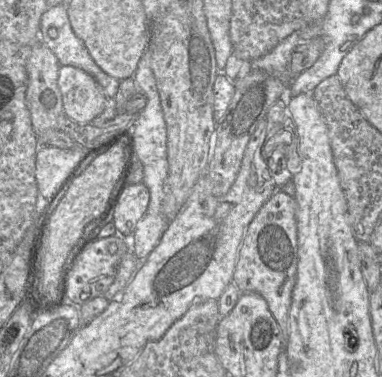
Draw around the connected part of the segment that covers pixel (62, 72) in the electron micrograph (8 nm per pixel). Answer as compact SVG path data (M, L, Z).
M60 66L57 85L64 114L79 124L88 124L106 108L106 96L96 80L80 68Z

